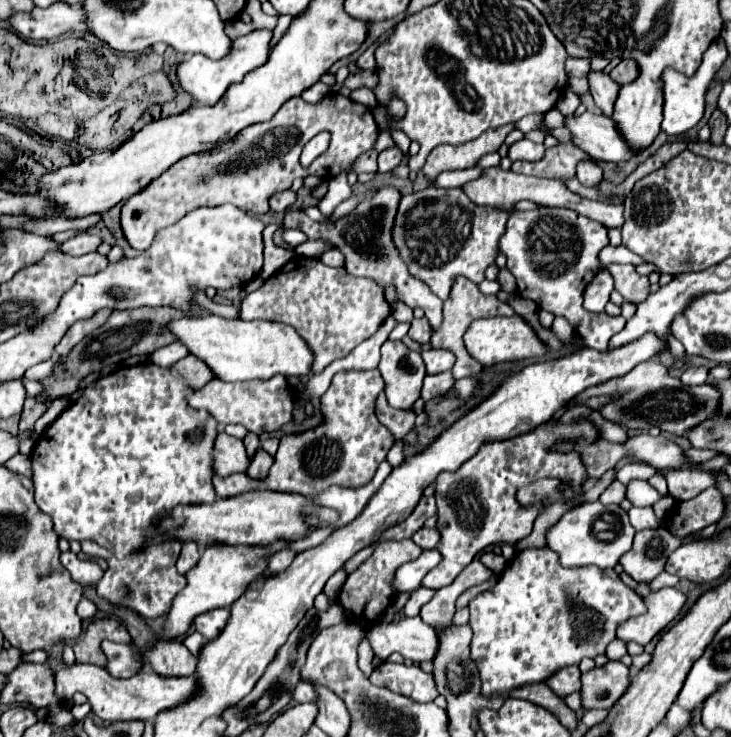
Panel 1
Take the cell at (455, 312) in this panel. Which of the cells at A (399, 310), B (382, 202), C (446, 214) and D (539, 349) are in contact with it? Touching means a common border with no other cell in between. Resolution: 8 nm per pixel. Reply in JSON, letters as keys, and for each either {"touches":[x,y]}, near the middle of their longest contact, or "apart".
{"A":"apart","B":{"touches":[442,317]},"C":{"touches":[455,280]},"D":{"touches":[470,325]}}

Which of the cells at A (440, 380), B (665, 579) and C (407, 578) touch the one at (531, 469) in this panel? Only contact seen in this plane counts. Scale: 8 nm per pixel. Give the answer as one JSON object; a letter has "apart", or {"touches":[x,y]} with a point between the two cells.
{"A":"apart","B":"apart","C":{"touches":[435,566]}}

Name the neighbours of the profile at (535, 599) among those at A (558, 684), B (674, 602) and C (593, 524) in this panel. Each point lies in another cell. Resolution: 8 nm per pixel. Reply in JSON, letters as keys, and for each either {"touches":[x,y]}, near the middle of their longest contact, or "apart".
{"A":{"touches":[560,669]},"B":{"touches":[632,617]},"C":{"touches":[575,566]}}

